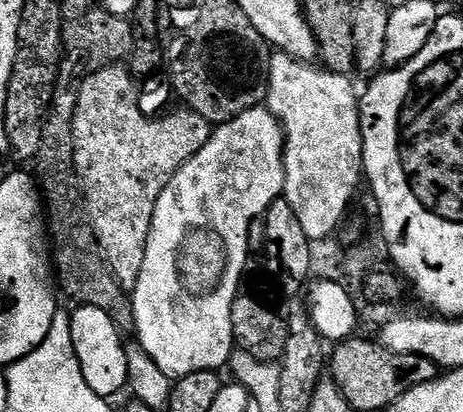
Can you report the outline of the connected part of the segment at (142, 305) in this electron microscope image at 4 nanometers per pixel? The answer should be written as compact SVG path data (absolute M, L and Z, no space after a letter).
M256 107L237 115L229 123L218 126L212 132L209 143L193 155L173 175L173 179L161 191L161 199L157 199L157 207L153 211L153 223L149 231L149 239L145 247L145 264L141 267L141 279L137 279L137 287L130 298L131 306L135 312L135 331L137 344L143 348L153 361L165 371L165 375L172 379L178 379L185 375L193 375L197 371L219 371L230 362L233 350L236 348L235 336L233 335L233 299L241 292L239 280L243 277L243 268L247 265L247 244L251 241L251 224L258 222L267 212L267 208L283 197L283 184L285 183L285 167L283 166L283 126L266 107Z

